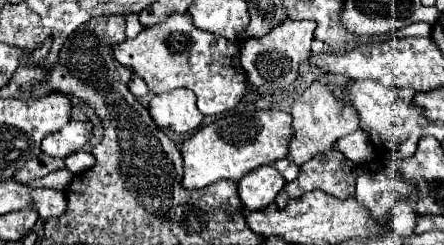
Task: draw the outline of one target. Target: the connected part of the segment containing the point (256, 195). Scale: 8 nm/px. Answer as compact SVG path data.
M264 165L264 167L252 169L246 177L242 177L242 181L238 183L238 193L240 193L242 205L248 211L258 211L270 205L284 185L286 181L276 171L276 167Z

